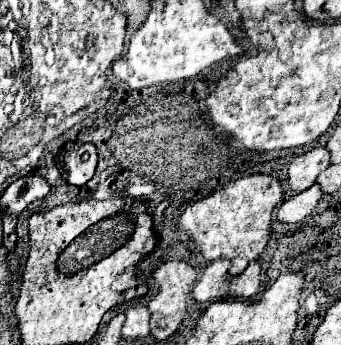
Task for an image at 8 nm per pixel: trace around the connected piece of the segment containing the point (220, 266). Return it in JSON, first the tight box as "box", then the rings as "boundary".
{"box":[193,259,259,303],"boundary":[[[219,259],[207,265],[205,273],[195,281],[193,299],[201,303],[217,301],[217,299],[251,299],[259,291],[259,263],[251,261],[249,267],[239,277],[229,277],[227,259]]]}

